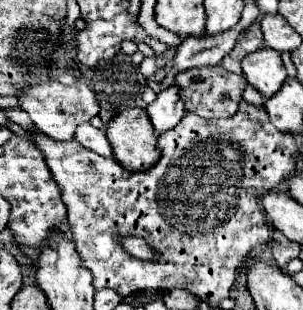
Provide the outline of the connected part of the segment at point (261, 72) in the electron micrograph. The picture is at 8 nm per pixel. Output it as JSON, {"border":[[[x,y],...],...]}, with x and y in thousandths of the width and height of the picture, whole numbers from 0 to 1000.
{"border":[[[861,152],[822,171],[802,190],[795,216],[802,248],[815,248],[815,268],[828,268],[868,313],[908,306],[927,287],[927,268],[941,268],[947,255],[921,171],[888,152]]]}

